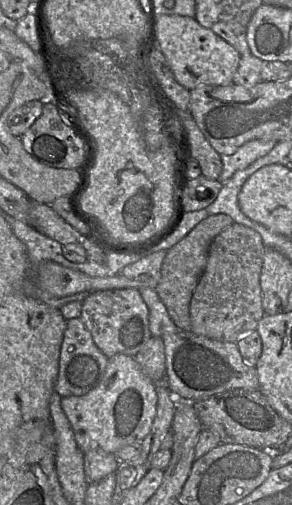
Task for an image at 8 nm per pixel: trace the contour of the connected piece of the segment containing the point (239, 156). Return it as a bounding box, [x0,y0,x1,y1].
[219,140,276,182]

